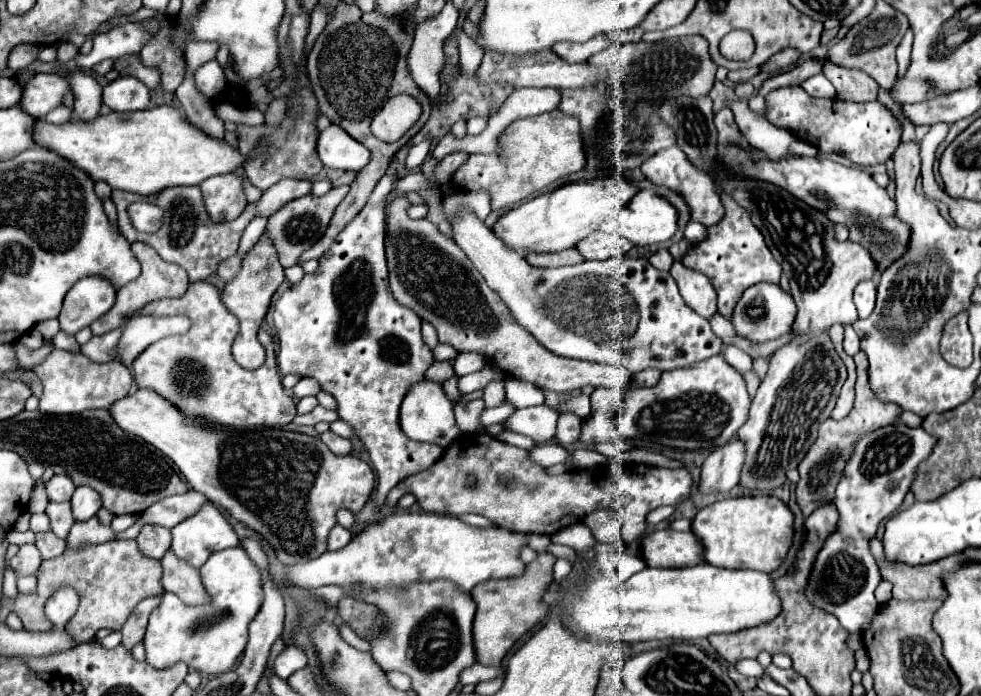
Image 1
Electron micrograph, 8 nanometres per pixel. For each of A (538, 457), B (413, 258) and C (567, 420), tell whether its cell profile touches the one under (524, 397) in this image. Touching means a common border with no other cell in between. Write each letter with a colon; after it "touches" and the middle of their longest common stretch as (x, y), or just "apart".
A: apart
B: touches (526, 381)
C: apart

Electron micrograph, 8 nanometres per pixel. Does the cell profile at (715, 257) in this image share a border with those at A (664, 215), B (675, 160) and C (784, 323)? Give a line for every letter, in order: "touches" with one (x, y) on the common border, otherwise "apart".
A: apart
B: touches (723, 215)
C: touches (747, 289)

